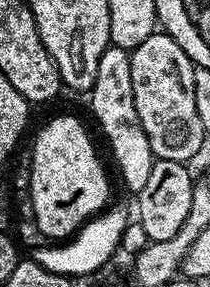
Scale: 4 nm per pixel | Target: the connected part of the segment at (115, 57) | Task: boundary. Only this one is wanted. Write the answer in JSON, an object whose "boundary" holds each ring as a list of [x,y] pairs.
{"boundary":[[[111,45],[104,55],[100,55],[100,68],[96,71],[96,83],[88,90],[89,97],[90,109],[110,144],[110,153],[118,164],[118,173],[123,183],[131,189],[131,194],[137,195],[150,174],[152,154],[132,99],[132,63],[127,50]]]}

